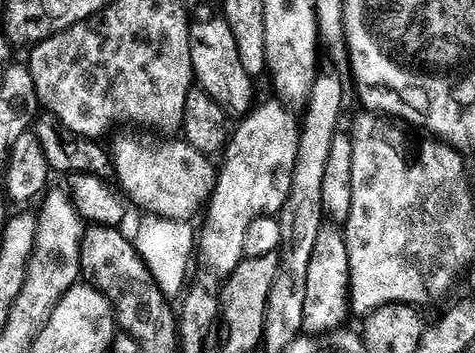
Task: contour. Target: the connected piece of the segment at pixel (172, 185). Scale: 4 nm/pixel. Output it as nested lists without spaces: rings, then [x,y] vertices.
[[[170,140],[161,153],[145,153],[145,161],[137,161],[137,177],[133,177],[133,173],[115,173],[115,177],[125,188],[124,196],[139,208],[146,209],[146,214],[189,223],[201,208],[210,204],[216,191],[218,166],[209,161],[212,160],[186,140]]]

